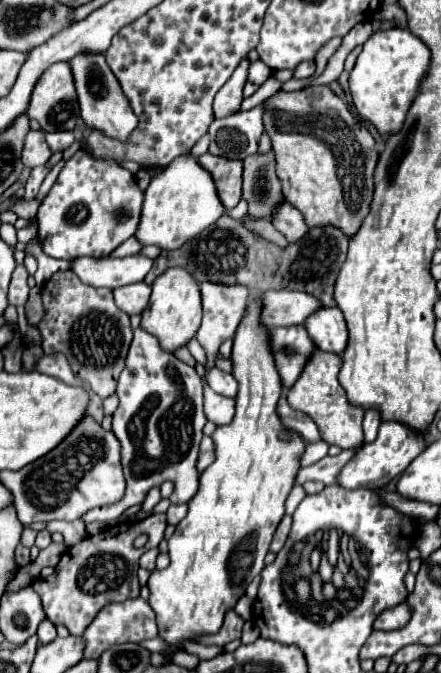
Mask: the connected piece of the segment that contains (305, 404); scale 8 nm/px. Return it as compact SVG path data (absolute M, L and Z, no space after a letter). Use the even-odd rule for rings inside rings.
M315 348L313 354L309 356L309 360L303 366L303 372L297 378L297 384L293 384L289 388L287 400L289 400L293 410L301 410L315 420L315 424L319 426L325 442L337 444L341 448L355 448L363 442L361 422L363 422L363 412L365 410L361 406L351 404L345 390L341 388L341 384L337 380L341 364L343 364L341 356Z

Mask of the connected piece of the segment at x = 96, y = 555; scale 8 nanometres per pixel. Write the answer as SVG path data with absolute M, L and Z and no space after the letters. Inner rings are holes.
M153 514L149 518L131 524L127 530L113 526L97 536L87 536L79 544L69 546L61 556L59 564L55 566L55 572L47 578L37 578L31 584L43 602L47 618L55 626L63 624L71 636L81 636L83 630L91 624L91 620L97 616L97 612L103 606L111 602L137 598L141 590L137 580L137 570L135 570L137 562L143 552L159 546L165 528L167 528L165 514ZM141 534L147 534L149 540L143 548L135 548L133 542Z

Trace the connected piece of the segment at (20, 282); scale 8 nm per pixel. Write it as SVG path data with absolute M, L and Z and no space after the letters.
M17 266L13 272L13 280L9 285L9 304L25 304L27 296L29 296L29 288L27 288L27 270L25 266Z

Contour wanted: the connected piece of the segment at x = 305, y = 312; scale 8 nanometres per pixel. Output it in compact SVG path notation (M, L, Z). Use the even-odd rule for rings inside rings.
M273 290L263 294L263 320L267 326L299 326L305 320L323 308L323 302L317 296L295 290Z

